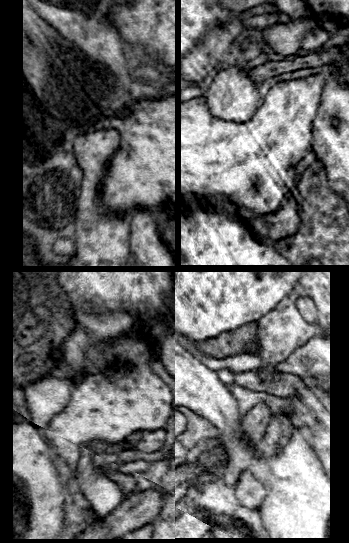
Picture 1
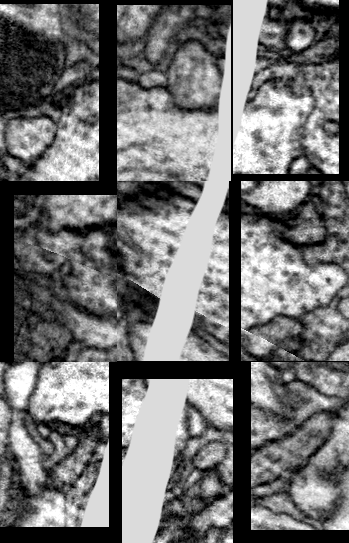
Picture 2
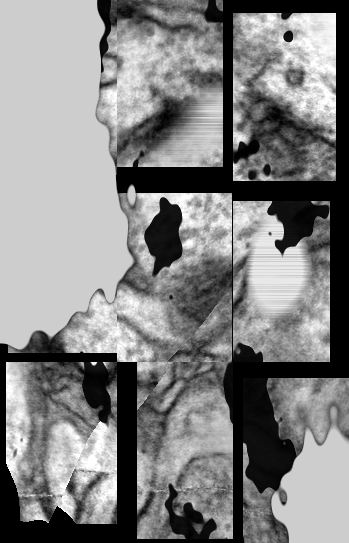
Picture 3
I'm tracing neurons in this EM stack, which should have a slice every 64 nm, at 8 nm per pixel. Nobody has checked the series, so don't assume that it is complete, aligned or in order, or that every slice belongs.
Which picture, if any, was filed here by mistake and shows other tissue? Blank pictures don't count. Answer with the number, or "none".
none

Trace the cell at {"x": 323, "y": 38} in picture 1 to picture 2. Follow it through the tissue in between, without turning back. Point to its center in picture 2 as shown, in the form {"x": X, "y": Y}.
{"x": 300, "y": 36}

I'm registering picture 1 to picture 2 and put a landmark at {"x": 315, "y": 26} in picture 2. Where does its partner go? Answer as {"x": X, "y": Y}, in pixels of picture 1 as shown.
{"x": 322, "y": 26}

